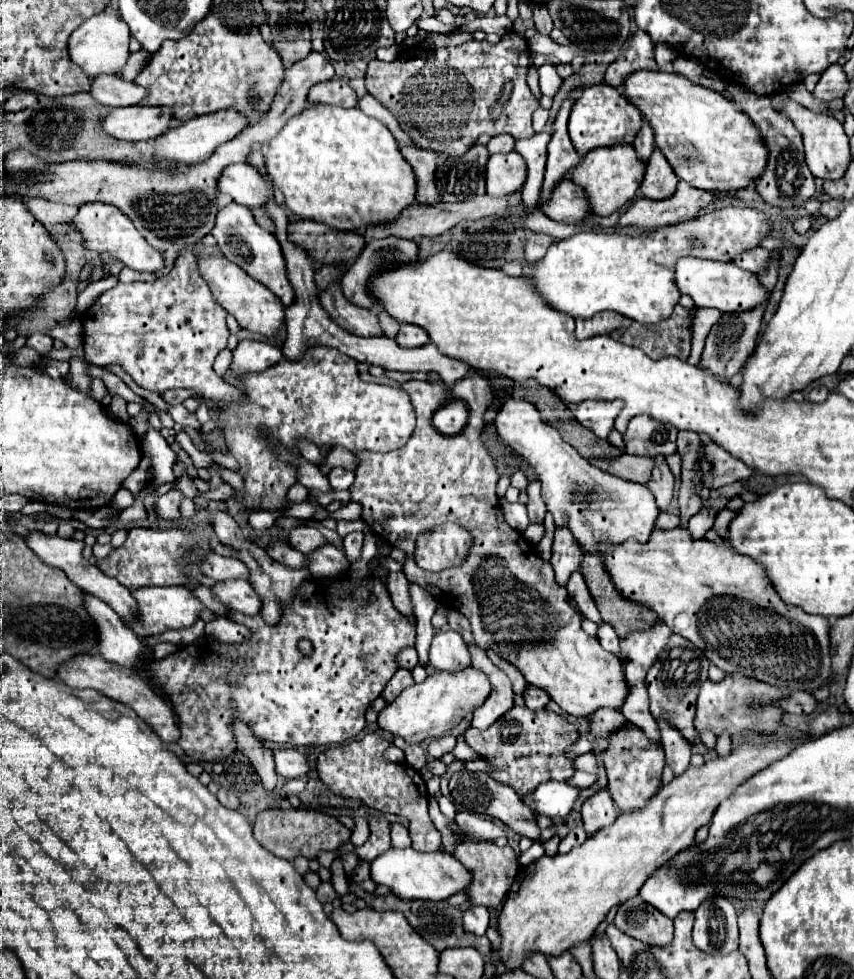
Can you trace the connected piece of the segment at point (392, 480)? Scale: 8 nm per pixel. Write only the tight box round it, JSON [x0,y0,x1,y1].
[349,373,629,719]

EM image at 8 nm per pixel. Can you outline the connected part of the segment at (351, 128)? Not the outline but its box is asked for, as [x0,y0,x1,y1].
[263,105,417,231]

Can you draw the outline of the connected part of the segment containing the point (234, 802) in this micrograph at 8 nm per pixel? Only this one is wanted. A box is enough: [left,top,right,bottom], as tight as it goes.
[217,789,239,809]

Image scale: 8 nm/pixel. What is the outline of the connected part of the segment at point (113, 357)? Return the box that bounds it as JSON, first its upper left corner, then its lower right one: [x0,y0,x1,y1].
[83,251,245,403]

